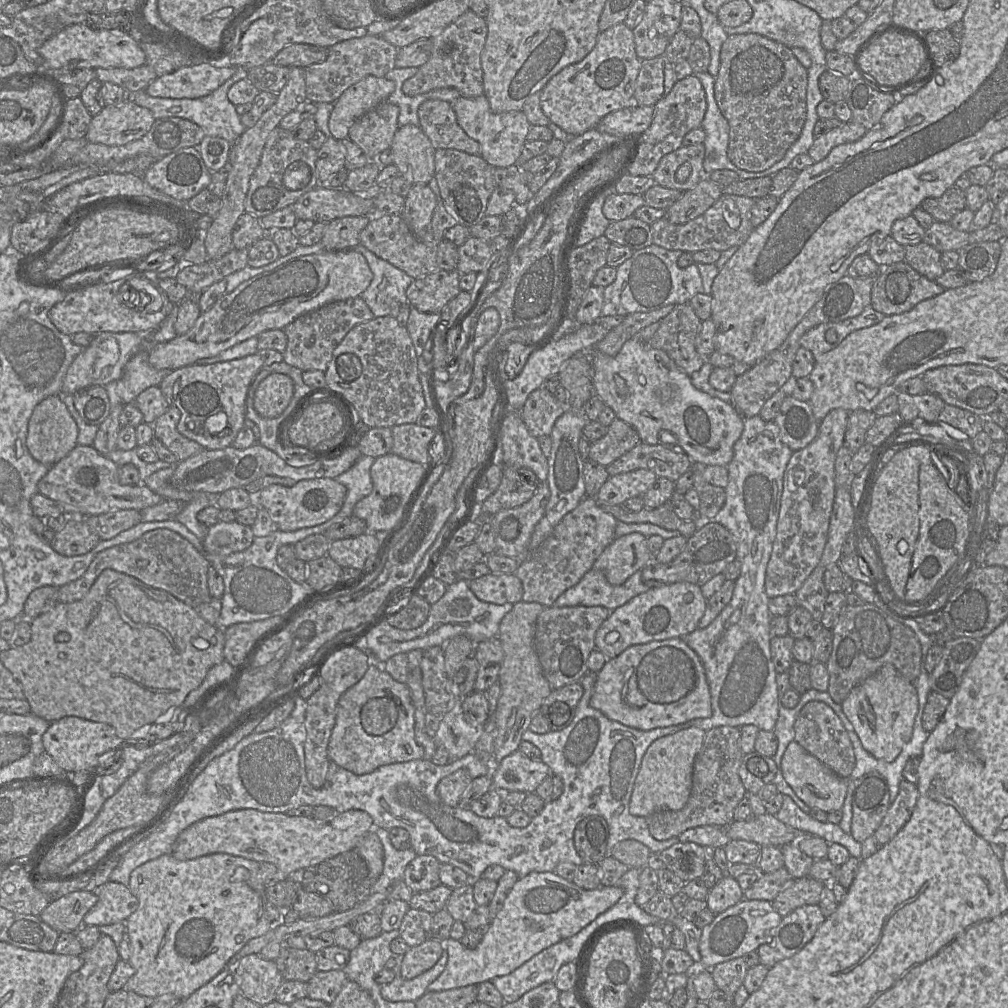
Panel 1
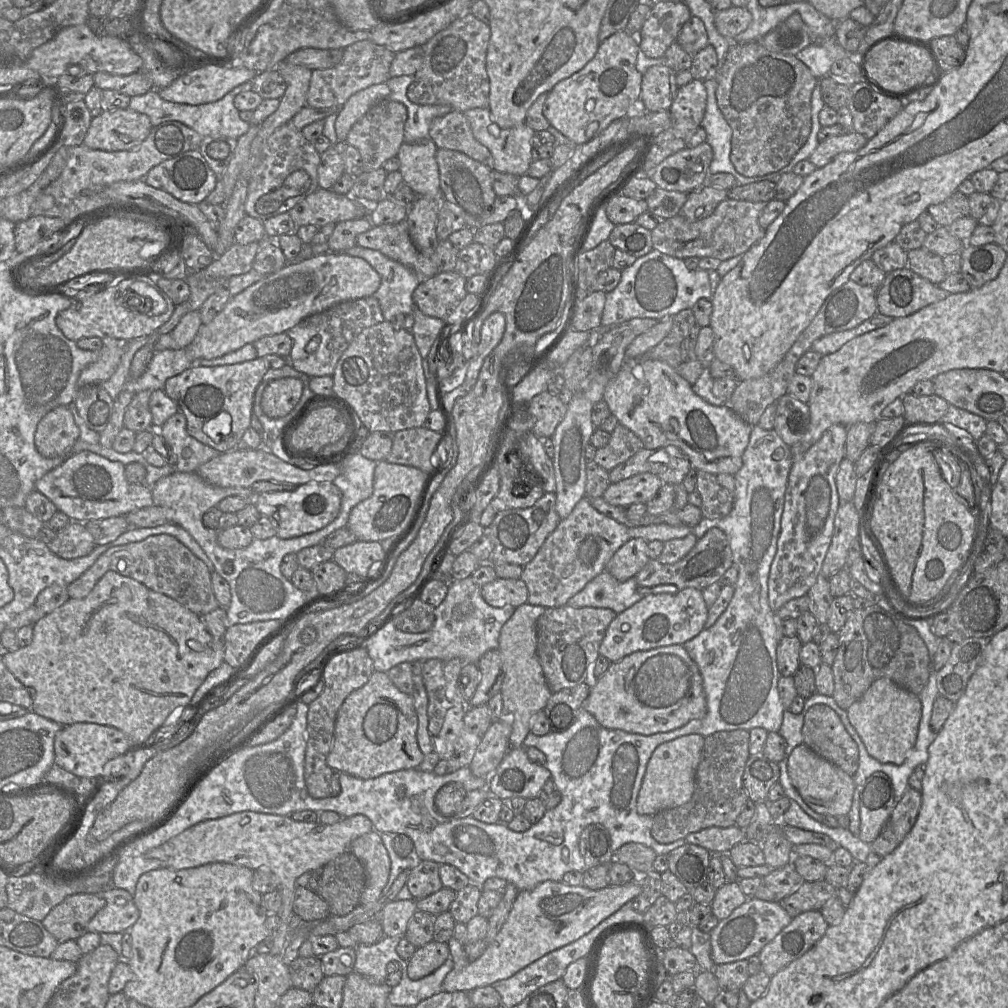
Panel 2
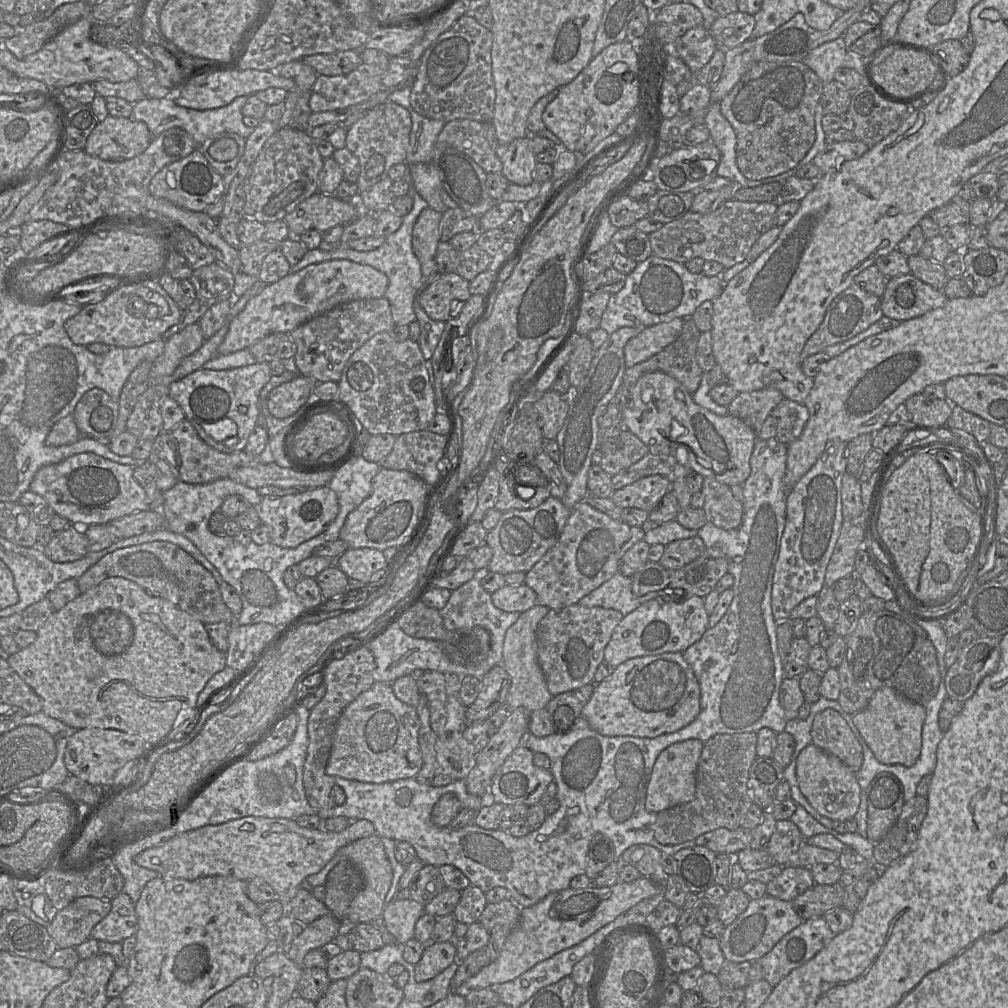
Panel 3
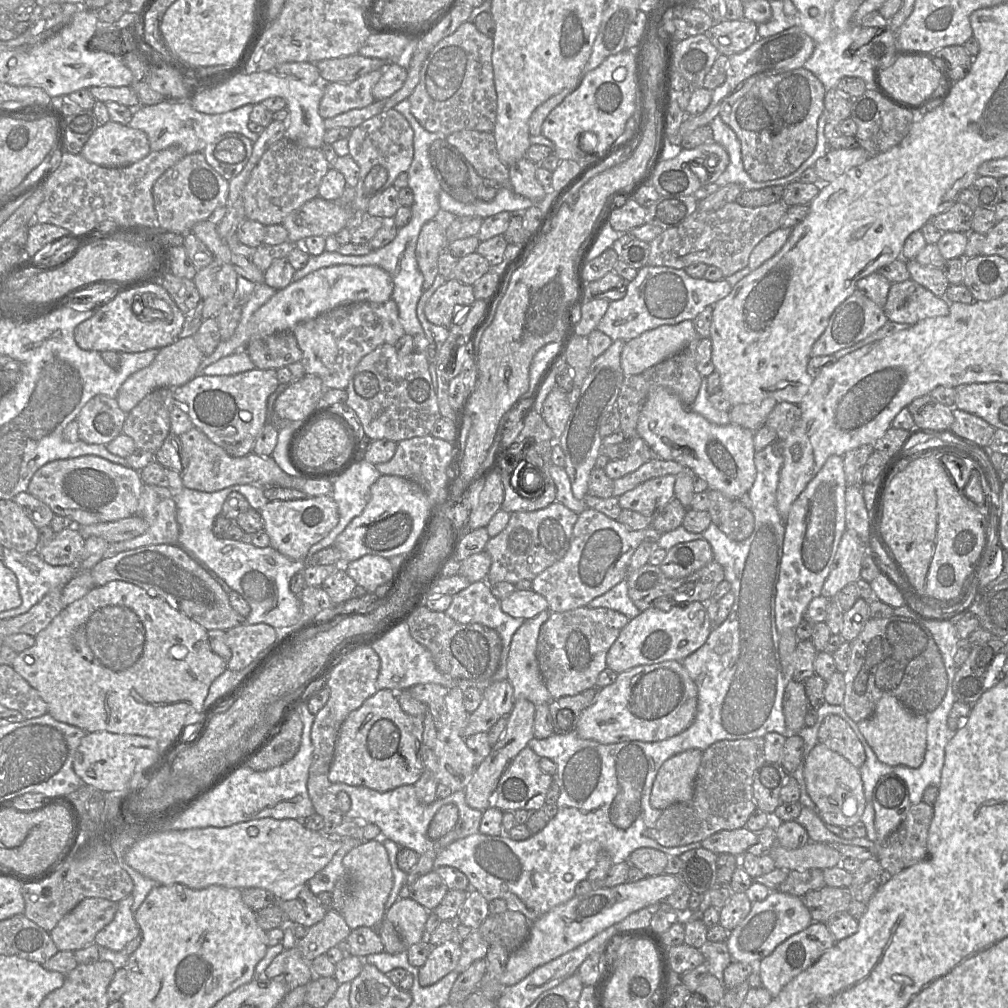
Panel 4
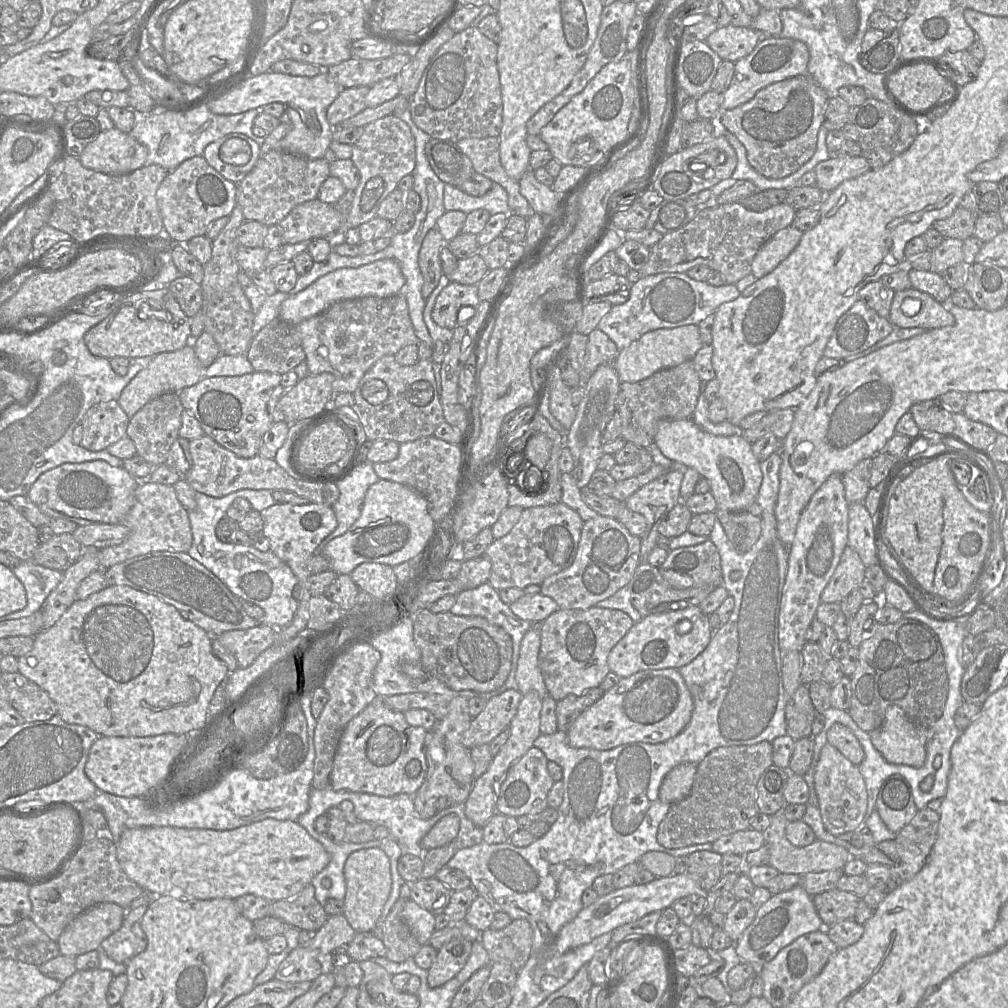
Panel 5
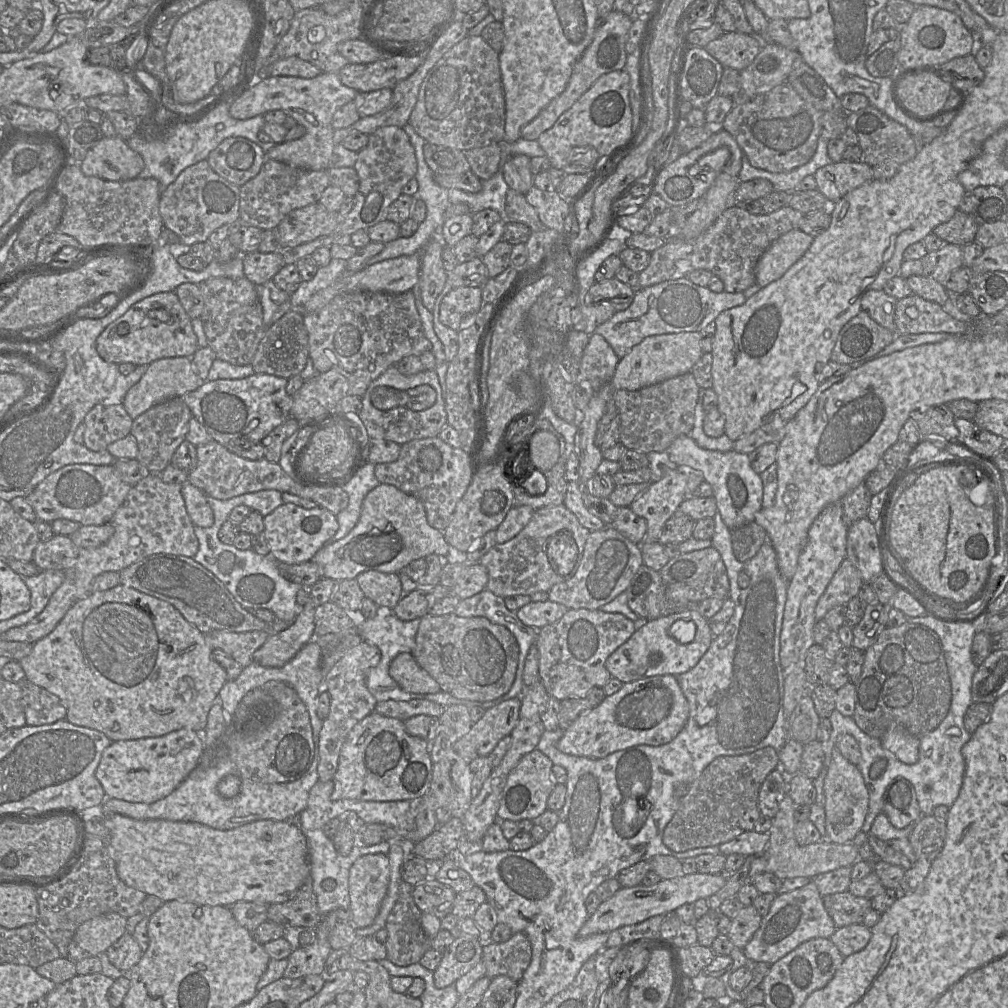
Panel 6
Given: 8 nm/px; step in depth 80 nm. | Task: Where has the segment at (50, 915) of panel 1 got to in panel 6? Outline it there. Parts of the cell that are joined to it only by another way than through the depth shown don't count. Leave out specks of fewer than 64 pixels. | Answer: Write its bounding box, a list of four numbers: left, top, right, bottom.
[68,913,127,962]

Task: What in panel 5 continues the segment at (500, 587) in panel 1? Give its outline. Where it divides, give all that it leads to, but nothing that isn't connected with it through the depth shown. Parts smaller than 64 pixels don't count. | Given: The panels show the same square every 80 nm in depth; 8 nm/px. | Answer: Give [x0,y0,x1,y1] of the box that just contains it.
[508,593,559,623]

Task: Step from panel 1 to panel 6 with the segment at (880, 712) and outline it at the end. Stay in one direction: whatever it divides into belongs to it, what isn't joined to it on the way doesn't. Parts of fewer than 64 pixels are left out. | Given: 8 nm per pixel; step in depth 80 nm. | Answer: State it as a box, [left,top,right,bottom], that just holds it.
[880,724,920,764]

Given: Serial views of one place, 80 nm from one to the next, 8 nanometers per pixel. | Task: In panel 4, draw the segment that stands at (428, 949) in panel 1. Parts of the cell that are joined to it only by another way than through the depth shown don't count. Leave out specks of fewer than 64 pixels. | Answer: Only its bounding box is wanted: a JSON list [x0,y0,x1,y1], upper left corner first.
[419,941,461,987]

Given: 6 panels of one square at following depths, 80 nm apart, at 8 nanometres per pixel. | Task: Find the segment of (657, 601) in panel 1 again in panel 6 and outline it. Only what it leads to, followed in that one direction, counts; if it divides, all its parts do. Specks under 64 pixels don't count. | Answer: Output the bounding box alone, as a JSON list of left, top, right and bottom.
[606,609,713,683]

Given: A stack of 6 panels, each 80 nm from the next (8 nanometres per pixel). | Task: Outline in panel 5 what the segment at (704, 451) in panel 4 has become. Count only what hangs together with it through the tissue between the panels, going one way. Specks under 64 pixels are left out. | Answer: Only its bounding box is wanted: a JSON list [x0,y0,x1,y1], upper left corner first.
[654,419,762,512]

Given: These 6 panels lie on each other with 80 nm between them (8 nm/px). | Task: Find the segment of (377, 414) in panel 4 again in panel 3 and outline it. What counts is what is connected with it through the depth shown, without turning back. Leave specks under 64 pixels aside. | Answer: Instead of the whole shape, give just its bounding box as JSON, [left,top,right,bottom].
[338,332,438,435]

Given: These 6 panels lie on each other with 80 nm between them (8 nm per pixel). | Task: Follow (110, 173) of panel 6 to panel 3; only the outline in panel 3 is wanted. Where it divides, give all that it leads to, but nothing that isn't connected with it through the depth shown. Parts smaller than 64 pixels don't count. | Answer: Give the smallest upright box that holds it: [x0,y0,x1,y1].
[84,115,151,161]

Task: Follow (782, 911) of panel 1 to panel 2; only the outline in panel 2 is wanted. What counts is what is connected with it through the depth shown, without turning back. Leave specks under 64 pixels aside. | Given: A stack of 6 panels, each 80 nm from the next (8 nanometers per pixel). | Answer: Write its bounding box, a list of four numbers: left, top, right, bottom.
[779,880,837,918]

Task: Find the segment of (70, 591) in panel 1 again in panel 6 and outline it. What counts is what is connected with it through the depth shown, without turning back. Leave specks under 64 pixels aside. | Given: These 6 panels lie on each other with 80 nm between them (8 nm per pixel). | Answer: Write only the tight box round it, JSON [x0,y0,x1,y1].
[119,554,270,634]

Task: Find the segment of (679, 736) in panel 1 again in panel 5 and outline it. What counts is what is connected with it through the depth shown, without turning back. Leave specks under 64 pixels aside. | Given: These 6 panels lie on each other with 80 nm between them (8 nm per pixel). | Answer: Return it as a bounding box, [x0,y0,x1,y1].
[659,763,697,804]

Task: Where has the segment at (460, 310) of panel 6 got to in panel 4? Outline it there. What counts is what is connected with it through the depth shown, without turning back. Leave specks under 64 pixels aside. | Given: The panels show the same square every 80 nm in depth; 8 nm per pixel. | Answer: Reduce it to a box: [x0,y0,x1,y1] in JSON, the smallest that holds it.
[424,278,475,328]

